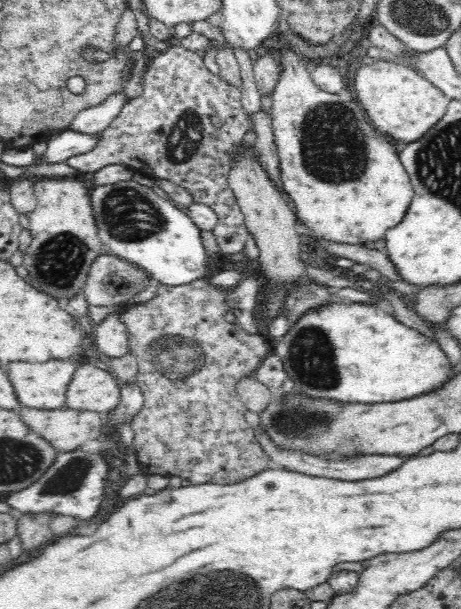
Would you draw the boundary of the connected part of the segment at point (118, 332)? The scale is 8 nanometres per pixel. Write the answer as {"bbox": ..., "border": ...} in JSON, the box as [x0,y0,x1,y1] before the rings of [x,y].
{"bbox":[92,311,131,357],"border":[[[120,311],[109,313],[104,321],[94,326],[92,341],[96,351],[107,357],[123,357],[131,352],[128,346],[129,332],[121,320]]]}

